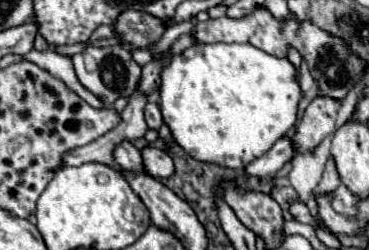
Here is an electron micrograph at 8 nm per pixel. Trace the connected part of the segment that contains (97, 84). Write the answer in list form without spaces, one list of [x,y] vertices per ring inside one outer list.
[[[87,46],[83,52],[73,56],[73,66],[79,82],[97,98],[101,98],[103,104],[107,106],[113,104],[119,96],[131,96],[139,86],[141,78],[141,66],[131,58],[131,52],[125,50],[123,46],[107,46],[107,48]]]

